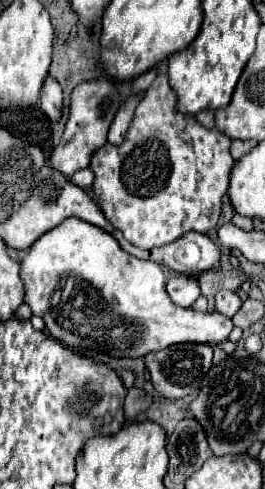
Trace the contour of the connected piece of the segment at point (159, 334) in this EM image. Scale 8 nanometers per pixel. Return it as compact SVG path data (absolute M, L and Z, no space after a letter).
M64 220L56 228L48 230L26 256L20 260L20 278L24 282L24 302L32 308L34 316L40 316L46 330L56 340L66 346L78 342L92 342L92 350L104 352L118 358L142 358L148 352L164 350L172 344L200 342L200 344L220 344L226 342L232 332L232 320L220 316L218 312L194 312L192 308L174 306L166 294L166 280L162 266L150 260L140 260L120 248L116 238L108 232L84 222L84 220Z

